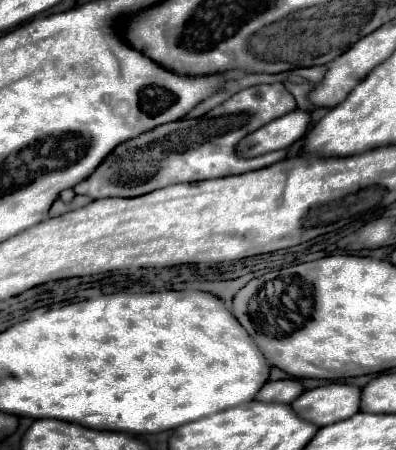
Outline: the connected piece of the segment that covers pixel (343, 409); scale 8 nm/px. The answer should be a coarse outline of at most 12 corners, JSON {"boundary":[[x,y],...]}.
{"boundary":[[327,383],[291,409],[325,427],[355,415],[359,387]]}

